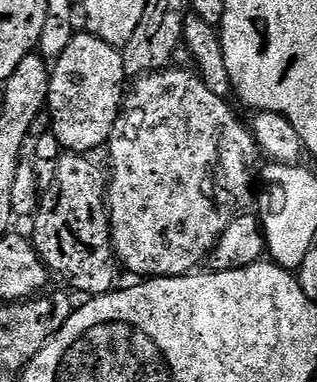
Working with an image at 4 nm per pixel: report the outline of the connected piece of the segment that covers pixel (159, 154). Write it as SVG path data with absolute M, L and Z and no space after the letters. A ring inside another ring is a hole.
M167 67L157 72L149 72L139 76L129 86L122 102L122 111L112 127L112 135L108 142L110 149L110 173L108 169L108 184L106 185L106 208L110 210L110 244L114 247L117 264L122 265L130 273L135 273L138 279L153 279L155 277L184 277L199 268L198 265L207 260L221 239L225 228L234 220L239 212L238 204L246 197L250 189L250 180L256 177L250 168L260 161L260 150L254 144L254 135L245 124L238 122L236 114L230 110L231 102L220 95L212 95L208 87L204 87L202 78L197 72L188 69Z

